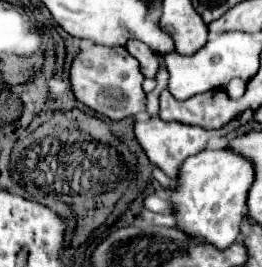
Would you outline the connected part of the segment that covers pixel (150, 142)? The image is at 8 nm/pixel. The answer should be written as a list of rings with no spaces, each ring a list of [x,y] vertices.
[[[139,116],[135,120],[135,136],[139,140],[139,144],[145,148],[149,160],[161,168],[171,180],[177,180],[181,162],[185,162],[185,158],[199,154],[201,150],[207,148],[209,138],[213,136],[223,136],[223,132],[207,132],[203,128],[197,126],[187,126],[187,124],[179,124],[179,122],[163,122],[161,118],[151,118],[151,116]]]

